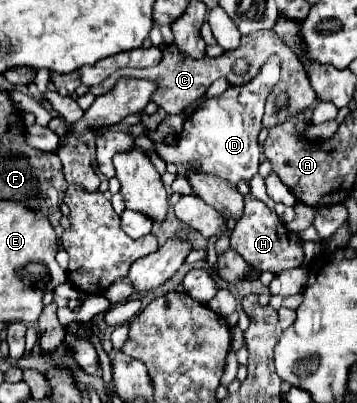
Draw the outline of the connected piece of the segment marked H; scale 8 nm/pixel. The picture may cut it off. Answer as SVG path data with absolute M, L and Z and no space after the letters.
M251 194L245 196L245 212L231 234L231 248L239 252L259 272L271 270L279 274L281 270L297 268L303 262L303 250L301 250L301 242L297 240L297 234L289 232L283 226L277 212L265 206L261 200L253 198Z

